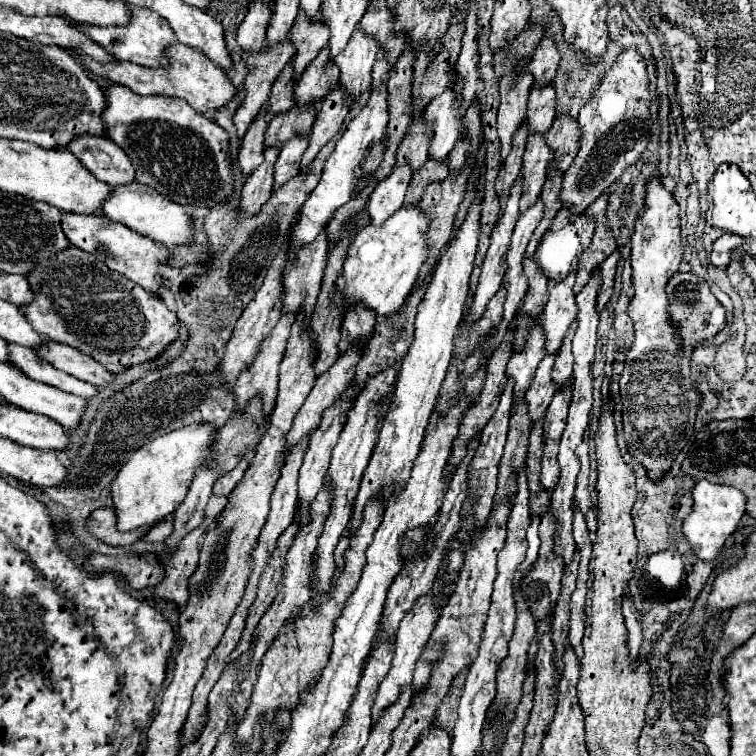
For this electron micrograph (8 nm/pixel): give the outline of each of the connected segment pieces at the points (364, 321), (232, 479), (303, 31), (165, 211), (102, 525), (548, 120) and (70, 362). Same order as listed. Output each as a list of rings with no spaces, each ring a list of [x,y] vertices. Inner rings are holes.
[[[357,307],[357,311],[351,311],[349,315],[345,315],[343,327],[341,327],[339,351],[345,353],[357,337],[361,337],[361,347],[365,347],[371,331],[375,327],[375,317],[377,315],[373,315],[373,311],[365,311],[365,307]]]
[[[241,459],[239,465],[237,465],[231,473],[223,475],[221,479],[217,479],[217,483],[215,483],[215,487],[213,487],[213,493],[217,493],[217,495],[225,495],[225,497],[227,497],[227,495],[235,489],[235,485],[241,481],[241,477],[243,477],[243,473],[245,473],[247,467],[249,467],[249,461]]]
[[[297,15],[289,37],[297,49],[297,53],[293,57],[295,73],[303,73],[305,67],[311,63],[311,59],[315,59],[317,53],[329,41],[329,31],[325,31],[325,27],[321,27],[321,17],[305,19],[305,15]]]
[[[141,183],[115,187],[111,197],[103,205],[103,215],[107,215],[115,223],[125,223],[127,227],[131,227],[131,229],[139,231],[141,235],[145,235],[157,243],[163,243],[167,247],[193,245],[193,239],[195,239],[193,219],[187,213],[187,209],[173,203],[171,199],[165,199],[161,193],[153,191],[153,187],[145,187]]]
[[[113,507],[97,509],[87,519],[87,529],[107,545],[133,545],[151,531],[151,527],[139,527],[139,531],[117,531],[117,517]]]
[[[547,83],[545,87],[533,85],[527,105],[527,121],[529,133],[545,133],[555,119],[555,91],[553,85]]]
[[[49,341],[41,353],[43,359],[47,359],[51,365],[55,365],[57,369],[65,371],[67,375],[73,375],[81,381],[89,381],[97,387],[105,387],[109,385],[115,377],[109,369],[105,369],[101,363],[97,363],[93,357],[79,353],[77,349],[63,345],[63,343],[55,343]]]

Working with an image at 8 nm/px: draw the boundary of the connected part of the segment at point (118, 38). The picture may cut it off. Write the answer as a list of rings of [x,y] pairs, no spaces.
[[[133,9],[133,19],[129,25],[121,27],[97,27],[97,25],[77,25],[85,35],[89,35],[95,43],[99,43],[103,49],[107,49],[115,59],[119,61],[131,61],[143,67],[169,67],[169,59],[165,55],[167,47],[177,43],[175,31],[169,27],[169,23],[165,23],[165,19],[161,19],[157,13],[149,11],[149,9]]]

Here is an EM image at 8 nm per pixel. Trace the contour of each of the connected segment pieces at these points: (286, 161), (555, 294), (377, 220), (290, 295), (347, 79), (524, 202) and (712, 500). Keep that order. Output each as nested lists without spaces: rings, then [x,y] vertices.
[[[295,135],[293,139],[285,141],[285,145],[281,147],[281,153],[277,157],[277,163],[275,163],[275,185],[273,185],[273,189],[281,187],[287,179],[291,179],[293,175],[299,173],[301,155],[305,153],[307,145],[309,145],[309,135],[305,135],[305,137]]]
[[[567,275],[563,281],[549,281],[549,301],[543,309],[547,353],[559,351],[565,331],[577,317],[573,285],[575,285],[575,275]]]
[[[409,163],[393,165],[391,175],[387,175],[375,185],[367,203],[371,225],[385,223],[403,205],[411,177],[413,177],[413,169]]]
[[[325,231],[321,237],[309,243],[309,247],[301,247],[301,251],[297,251],[297,263],[293,263],[293,267],[289,267],[285,273],[283,311],[299,313],[301,307],[305,307],[307,315],[313,313],[329,251],[331,241],[327,239]]]
[[[359,27],[357,31],[353,31],[345,51],[341,51],[337,59],[333,59],[341,69],[339,85],[343,85],[355,101],[363,91],[371,89],[371,67],[377,53],[377,43],[373,43],[373,39],[369,39],[369,35],[365,35],[365,31],[361,31]]]
[[[529,135],[527,149],[523,157],[523,195],[521,195],[521,211],[525,211],[531,203],[537,201],[541,187],[545,183],[545,167],[549,167],[549,159],[553,159],[553,151],[545,143],[543,135]]]
[[[701,479],[695,489],[693,489],[693,511],[691,515],[685,519],[683,523],[683,533],[689,539],[693,553],[703,559],[703,561],[713,561],[717,559],[723,549],[725,549],[725,541],[737,531],[741,517],[745,515],[745,495],[741,491],[737,491],[735,487],[727,487],[727,485],[715,485],[709,483],[705,479]]]

